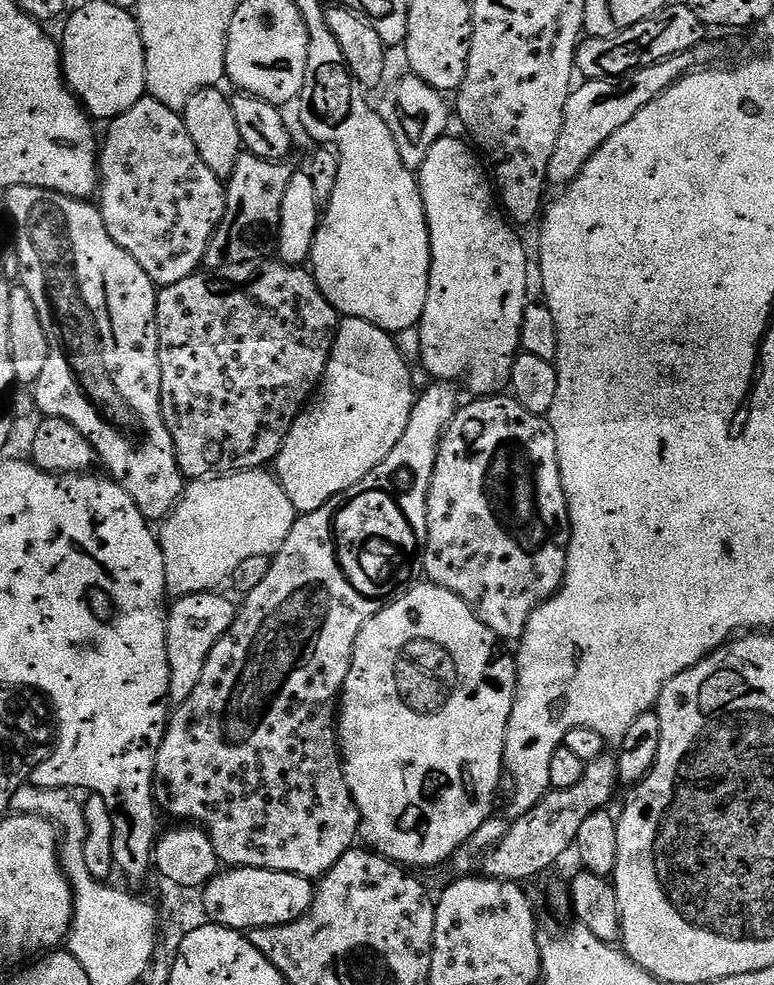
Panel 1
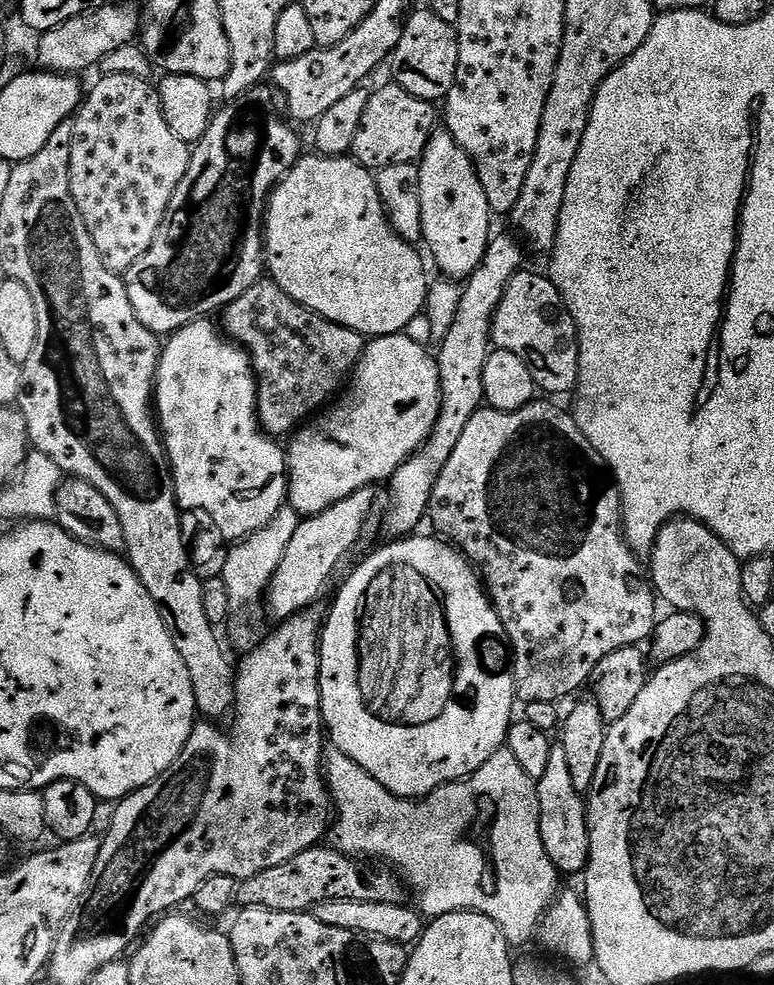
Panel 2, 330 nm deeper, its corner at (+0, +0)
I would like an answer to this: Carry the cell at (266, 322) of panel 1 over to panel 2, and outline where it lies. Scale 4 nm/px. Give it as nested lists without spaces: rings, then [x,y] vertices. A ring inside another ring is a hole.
[[[271,278],[261,279],[259,284],[246,290],[246,294],[223,309],[223,316],[222,328],[227,339],[243,348],[252,358],[252,371],[256,377],[256,415],[260,418],[261,428],[273,438],[295,433],[309,417],[319,413],[345,387],[364,353],[366,338],[362,333],[343,328],[341,324],[330,322],[294,302],[294,298],[290,298],[290,294],[286,294],[286,290]]]

